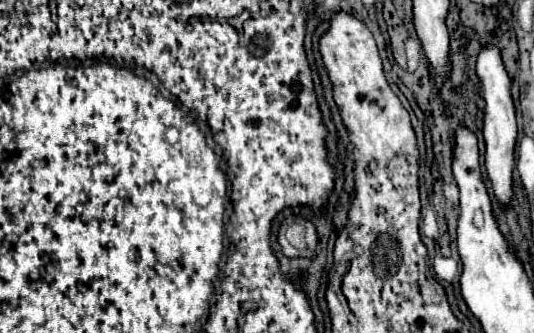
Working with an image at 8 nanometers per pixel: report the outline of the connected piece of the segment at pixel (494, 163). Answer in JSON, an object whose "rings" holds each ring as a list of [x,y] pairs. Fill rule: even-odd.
{"rings":[[[484,45],[482,53],[476,61],[476,73],[482,81],[482,95],[486,101],[484,109],[484,139],[486,139],[486,169],[492,181],[492,189],[496,199],[502,205],[510,203],[512,197],[512,169],[514,169],[514,145],[516,145],[516,111],[510,95],[510,77],[504,69],[500,51],[492,45]]]}

